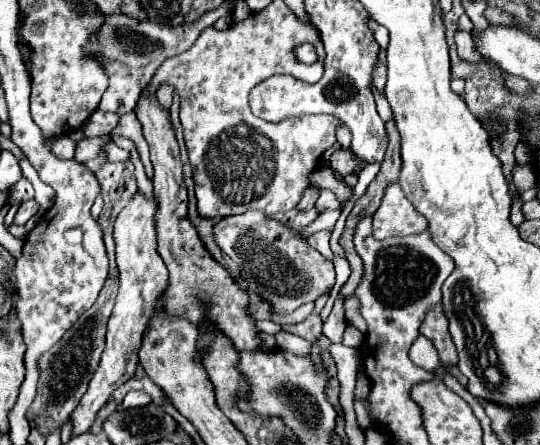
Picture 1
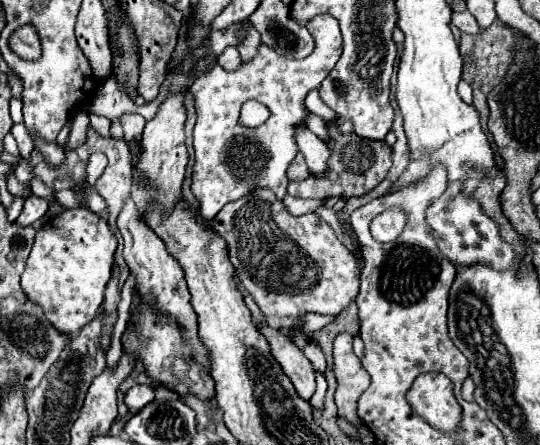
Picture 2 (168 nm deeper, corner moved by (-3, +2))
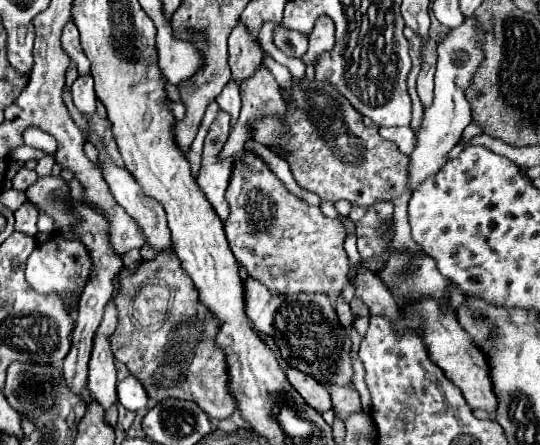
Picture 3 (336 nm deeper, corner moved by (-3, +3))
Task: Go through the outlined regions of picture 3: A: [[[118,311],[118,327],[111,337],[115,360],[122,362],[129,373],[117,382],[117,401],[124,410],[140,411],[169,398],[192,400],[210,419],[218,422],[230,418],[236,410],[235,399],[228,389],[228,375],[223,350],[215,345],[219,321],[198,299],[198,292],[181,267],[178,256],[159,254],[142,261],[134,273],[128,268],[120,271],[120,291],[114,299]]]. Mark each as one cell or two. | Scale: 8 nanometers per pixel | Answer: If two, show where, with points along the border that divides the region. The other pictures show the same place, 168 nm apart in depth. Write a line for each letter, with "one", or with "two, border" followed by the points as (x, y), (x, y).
A: two, border (131, 373), (143, 386), (150, 404)

